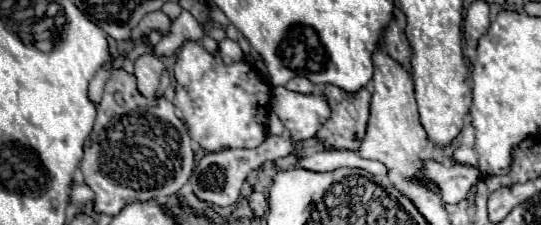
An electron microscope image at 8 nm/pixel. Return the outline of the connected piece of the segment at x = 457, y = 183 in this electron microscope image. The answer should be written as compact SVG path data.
M435 160L425 162L425 176L431 178L443 192L443 200L447 204L457 204L467 198L471 186L477 184L481 172L473 166L465 166L459 162L441 164Z

